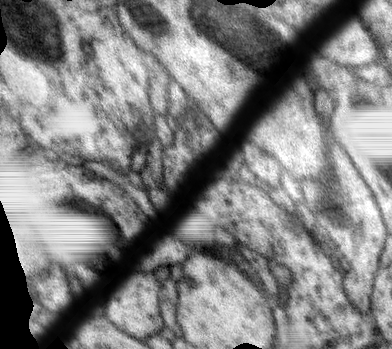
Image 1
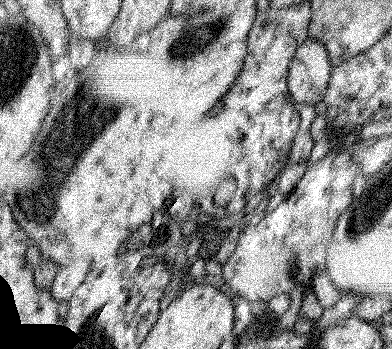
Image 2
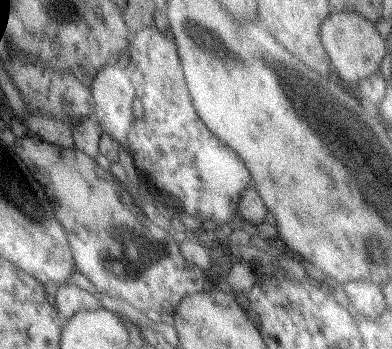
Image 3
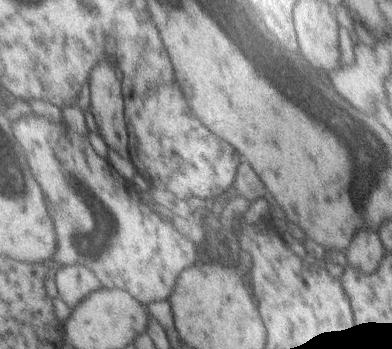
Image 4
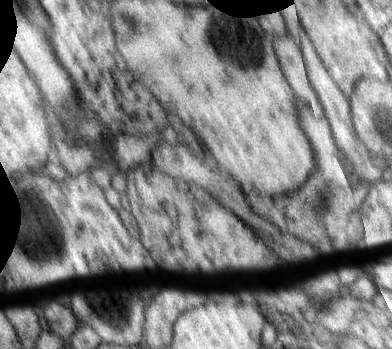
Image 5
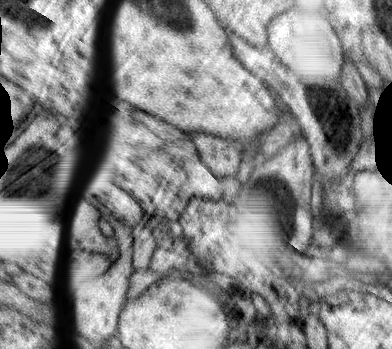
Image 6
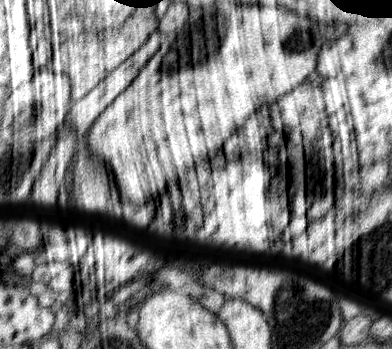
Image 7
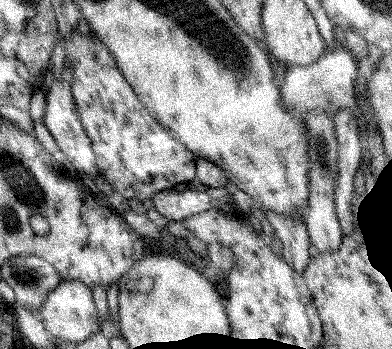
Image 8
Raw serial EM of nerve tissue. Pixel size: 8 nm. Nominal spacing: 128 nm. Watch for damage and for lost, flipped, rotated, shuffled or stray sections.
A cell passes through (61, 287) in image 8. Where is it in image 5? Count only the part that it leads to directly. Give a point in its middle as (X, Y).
(161, 316)

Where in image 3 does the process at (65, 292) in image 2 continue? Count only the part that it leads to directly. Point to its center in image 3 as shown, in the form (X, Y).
(368, 299)

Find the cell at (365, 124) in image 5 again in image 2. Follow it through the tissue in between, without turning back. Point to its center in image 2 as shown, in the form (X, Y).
(91, 2)

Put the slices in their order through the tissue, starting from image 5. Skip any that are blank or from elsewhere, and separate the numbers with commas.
5, 7, 6, 1, 8, 4, 3, 2

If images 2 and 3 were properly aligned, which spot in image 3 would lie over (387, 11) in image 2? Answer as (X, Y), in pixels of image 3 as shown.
(31, 8)

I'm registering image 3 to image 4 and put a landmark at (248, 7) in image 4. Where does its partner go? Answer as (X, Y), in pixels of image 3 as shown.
(274, 32)

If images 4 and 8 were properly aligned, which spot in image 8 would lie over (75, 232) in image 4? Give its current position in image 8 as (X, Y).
(22, 225)

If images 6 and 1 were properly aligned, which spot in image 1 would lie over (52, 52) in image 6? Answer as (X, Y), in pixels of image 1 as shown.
(59, 82)

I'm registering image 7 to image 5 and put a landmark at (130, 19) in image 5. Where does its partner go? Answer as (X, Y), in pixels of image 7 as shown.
(307, 40)

